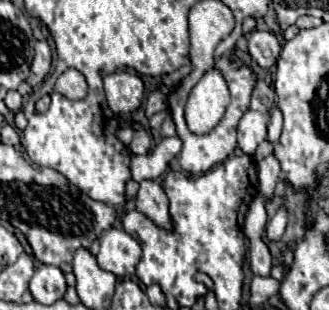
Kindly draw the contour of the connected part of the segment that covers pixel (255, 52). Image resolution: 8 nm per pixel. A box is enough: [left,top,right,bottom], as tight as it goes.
[249,32,281,68]

